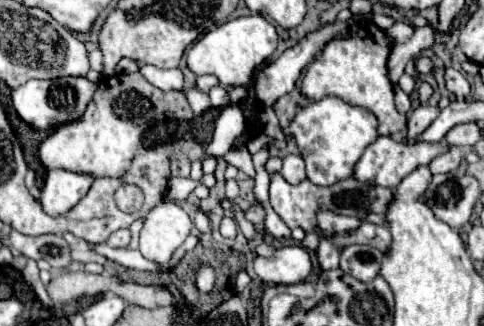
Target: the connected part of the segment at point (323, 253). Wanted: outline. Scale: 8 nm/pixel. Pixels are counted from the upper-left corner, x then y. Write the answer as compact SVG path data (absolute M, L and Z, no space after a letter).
M320 238L320 246L316 250L318 254L318 262L322 270L334 270L338 268L338 260L340 260L340 250L326 238Z

